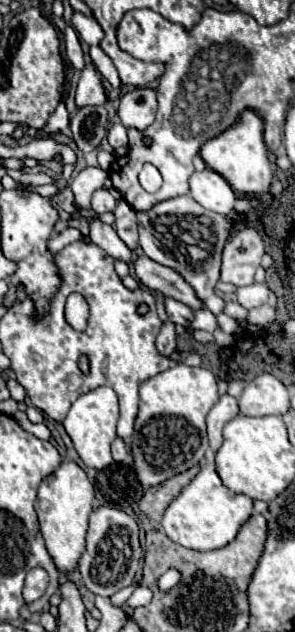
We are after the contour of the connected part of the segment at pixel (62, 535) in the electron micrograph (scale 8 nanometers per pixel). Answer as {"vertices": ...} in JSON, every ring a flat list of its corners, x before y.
{"vertices":[[63,462,53,474,49,474,37,494,37,514,41,534,45,538,45,546,55,568,69,576,77,570,77,562,85,552,85,534,87,534,87,518,93,508,93,484,89,482,87,474,75,462]]}

